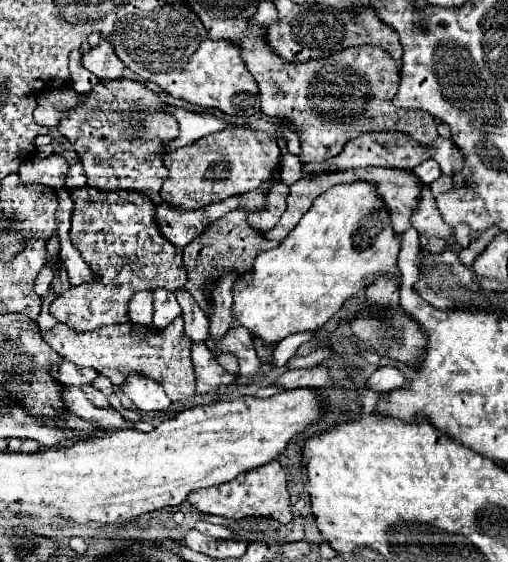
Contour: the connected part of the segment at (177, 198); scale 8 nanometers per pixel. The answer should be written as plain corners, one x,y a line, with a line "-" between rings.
231,126
223,132
209,134
189,146
165,154
169,176
163,182
161,196
171,206
181,210
203,208
215,200
225,200
257,188
279,172
281,150
277,140
267,134
255,134
241,126

